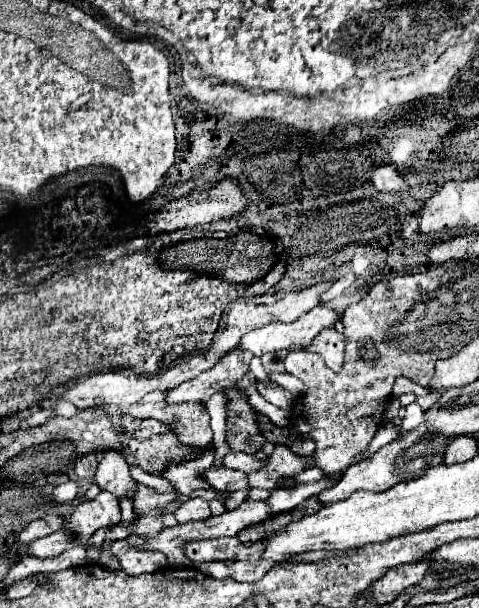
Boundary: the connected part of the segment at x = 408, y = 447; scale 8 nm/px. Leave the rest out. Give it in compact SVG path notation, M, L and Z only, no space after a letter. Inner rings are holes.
M421 424L415 430L405 432L397 440L391 440L389 444L381 446L373 456L349 466L347 472L343 474L343 478L333 488L327 488L319 494L319 500L327 506L331 502L339 502L343 498L349 498L357 490L383 492L383 490L389 490L391 486L399 484L399 482L419 478L419 474L425 474L429 468L443 464L445 450L451 444L451 440L453 440L453 436L445 436L441 432L431 432L431 430L427 430L425 424Z

